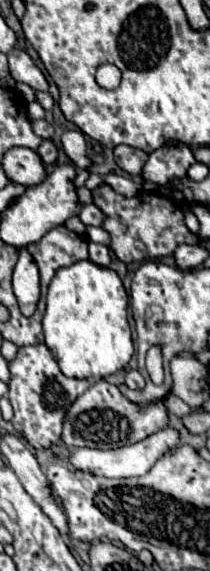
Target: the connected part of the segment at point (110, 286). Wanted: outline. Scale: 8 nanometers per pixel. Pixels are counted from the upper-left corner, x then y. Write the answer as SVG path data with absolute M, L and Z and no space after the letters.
M90 260L74 262L72 266L56 270L48 296L46 296L46 312L42 318L46 346L52 350L60 370L70 378L106 378L118 370L122 370L132 354L132 332L128 324L128 294L122 286L120 276L112 268L98 266Z

